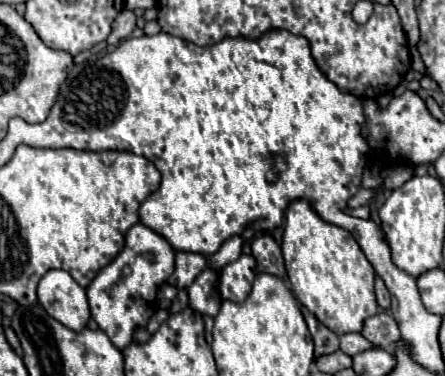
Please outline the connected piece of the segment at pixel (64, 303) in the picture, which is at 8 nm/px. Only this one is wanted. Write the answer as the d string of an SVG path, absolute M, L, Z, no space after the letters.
M52 269L40 279L38 301L50 317L72 331L82 331L90 321L86 291L62 269Z

